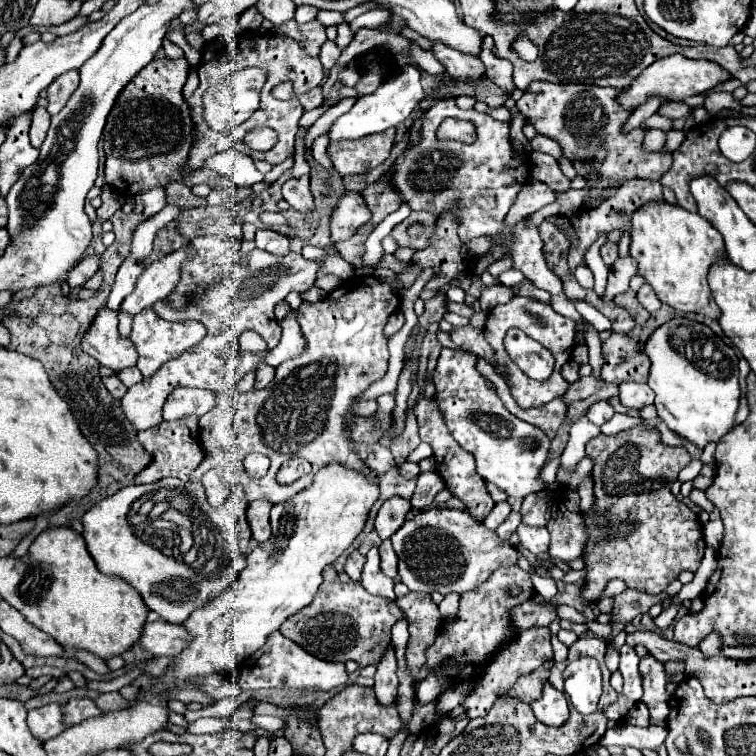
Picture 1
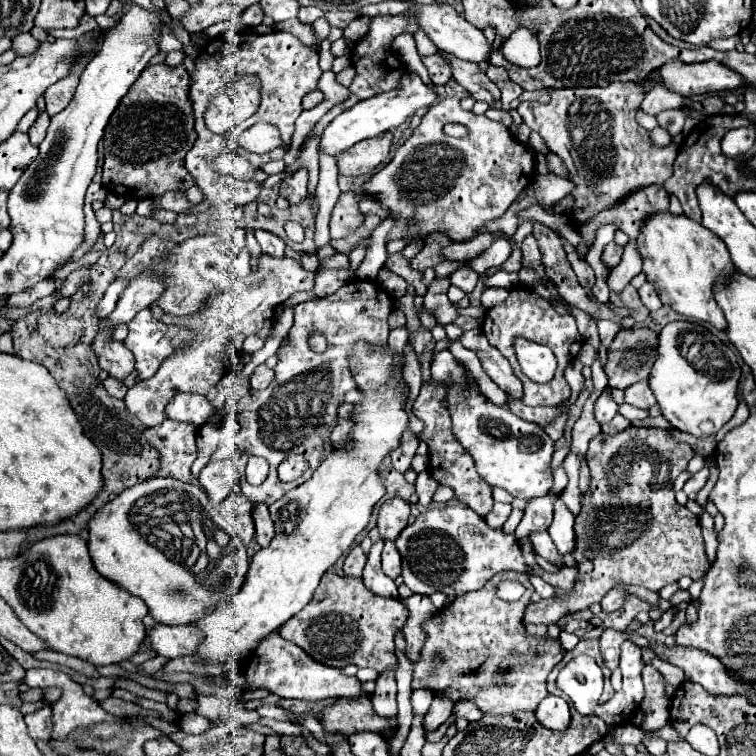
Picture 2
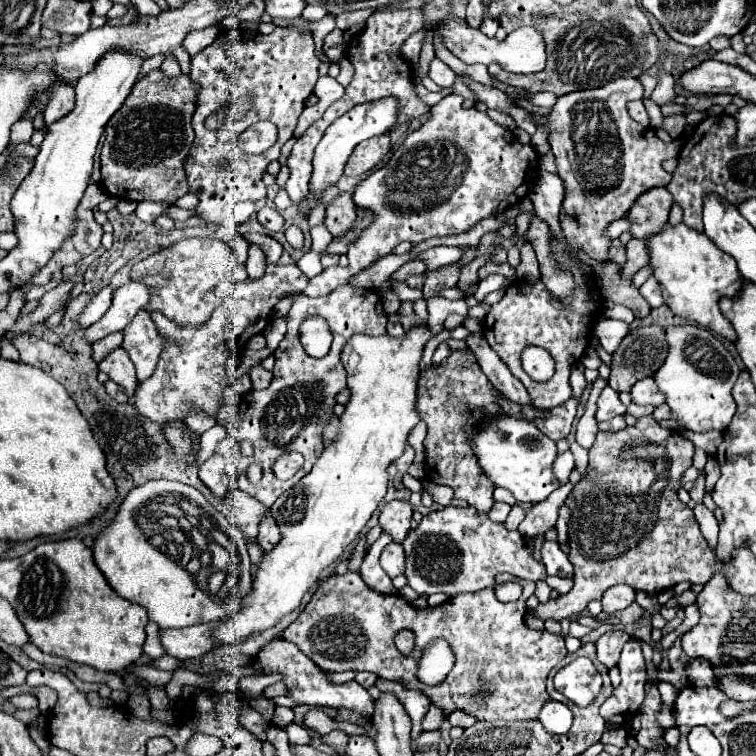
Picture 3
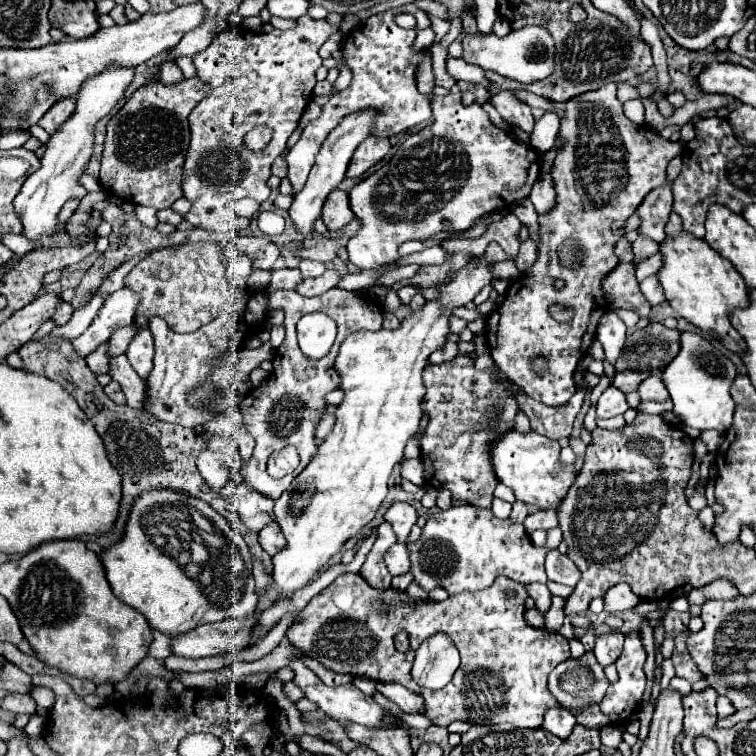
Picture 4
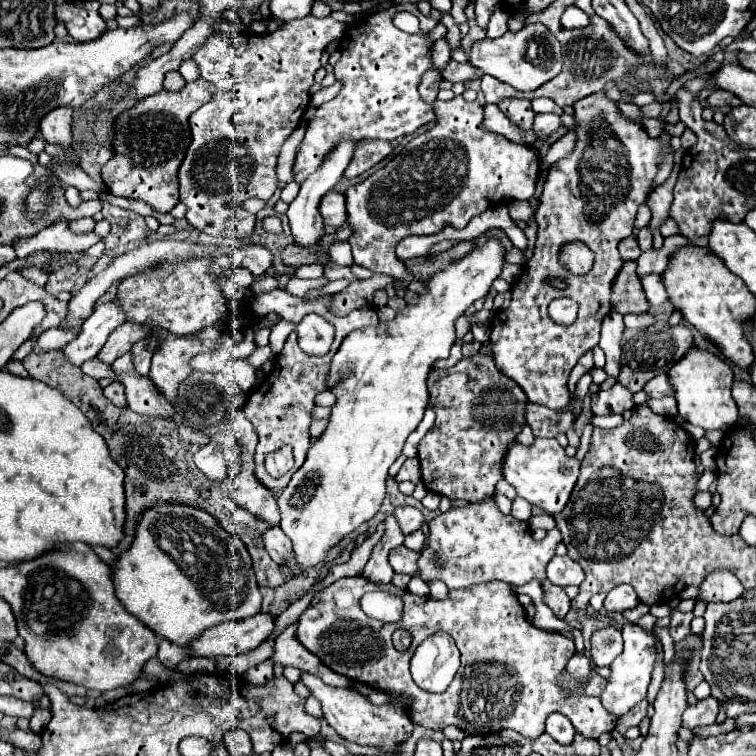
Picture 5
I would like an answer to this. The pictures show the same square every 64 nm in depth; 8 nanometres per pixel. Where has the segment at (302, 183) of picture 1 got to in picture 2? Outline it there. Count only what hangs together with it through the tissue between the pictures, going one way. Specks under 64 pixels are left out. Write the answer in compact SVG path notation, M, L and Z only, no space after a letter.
M300 166L290 178L284 178L284 182L280 184L280 194L290 204L300 204L308 196L306 184L308 184L308 168Z

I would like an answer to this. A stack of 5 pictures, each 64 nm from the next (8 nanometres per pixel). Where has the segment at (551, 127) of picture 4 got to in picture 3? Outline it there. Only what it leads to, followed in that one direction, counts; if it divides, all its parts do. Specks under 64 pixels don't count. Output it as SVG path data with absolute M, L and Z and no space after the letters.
M544 126L544 128L538 128L536 132L534 132L534 136L532 136L532 146L536 148L536 152L540 154L540 156L544 156L546 152L550 152L550 144L548 144L548 128Z

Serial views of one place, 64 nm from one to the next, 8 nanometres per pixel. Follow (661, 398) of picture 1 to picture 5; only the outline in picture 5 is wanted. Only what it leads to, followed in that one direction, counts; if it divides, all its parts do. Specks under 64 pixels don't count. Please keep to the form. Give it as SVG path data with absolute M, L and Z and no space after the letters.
M694 348L670 370L670 380L674 386L674 396L678 400L678 412L684 420L704 430L730 430L738 422L738 406L730 394L732 390L732 370L728 362L710 354L708 350Z

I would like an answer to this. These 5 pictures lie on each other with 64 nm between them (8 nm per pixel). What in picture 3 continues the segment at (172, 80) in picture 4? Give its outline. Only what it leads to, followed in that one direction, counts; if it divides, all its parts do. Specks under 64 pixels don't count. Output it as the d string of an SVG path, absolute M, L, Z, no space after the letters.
M172 55L166 57L166 60L163 61L160 68L166 76L178 76L181 74L178 61Z

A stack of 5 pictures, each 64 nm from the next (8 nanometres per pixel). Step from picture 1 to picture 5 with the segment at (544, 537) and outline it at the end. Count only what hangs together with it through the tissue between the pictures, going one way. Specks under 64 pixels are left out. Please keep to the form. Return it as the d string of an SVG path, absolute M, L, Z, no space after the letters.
M554 556L546 568L546 576L550 582L560 586L580 586L584 582L584 570L568 556Z

